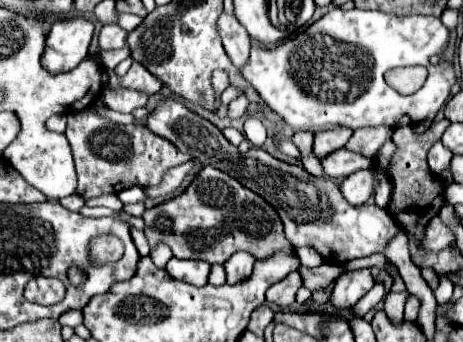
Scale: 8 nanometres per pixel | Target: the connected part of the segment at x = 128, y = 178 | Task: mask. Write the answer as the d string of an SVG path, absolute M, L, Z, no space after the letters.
M89 108L67 116L65 136L75 160L77 194L85 200L103 194L119 194L131 186L157 186L169 168L191 160L191 156L179 152L171 142L153 134L145 124L113 124L93 114Z

